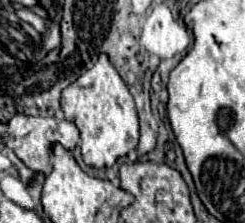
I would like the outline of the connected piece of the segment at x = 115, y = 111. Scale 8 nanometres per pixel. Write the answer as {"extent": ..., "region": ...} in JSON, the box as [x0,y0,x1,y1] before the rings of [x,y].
{"extent":[62,53,138,169],"region":[[[102,53],[96,65],[80,75],[62,91],[62,111],[68,121],[74,121],[80,131],[82,159],[86,165],[102,169],[112,167],[116,159],[124,157],[138,143],[138,115],[128,85]]]}

